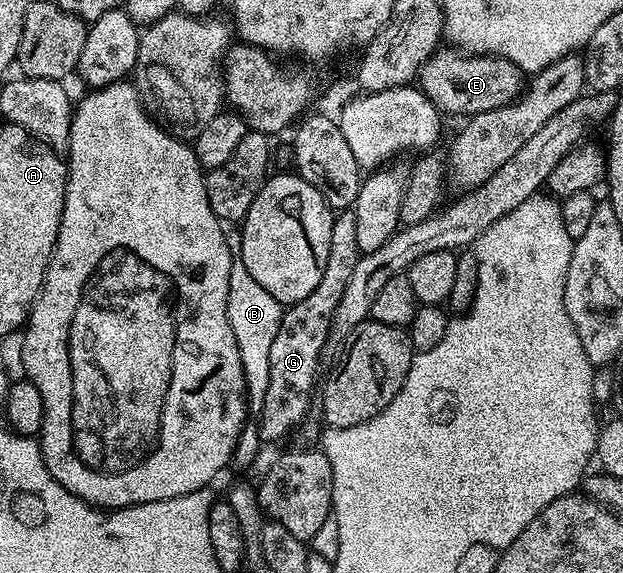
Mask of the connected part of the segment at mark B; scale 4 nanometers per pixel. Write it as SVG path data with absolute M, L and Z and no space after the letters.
M242 232L227 233L227 242L232 256L229 271L229 299L227 300L227 314L229 327L233 327L233 339L237 339L237 351L241 351L241 367L245 371L245 394L247 408L252 414L258 415L265 403L265 391L269 388L269 351L273 339L277 335L277 327L281 327L284 306L279 304L245 267L242 257L238 256L243 242Z

